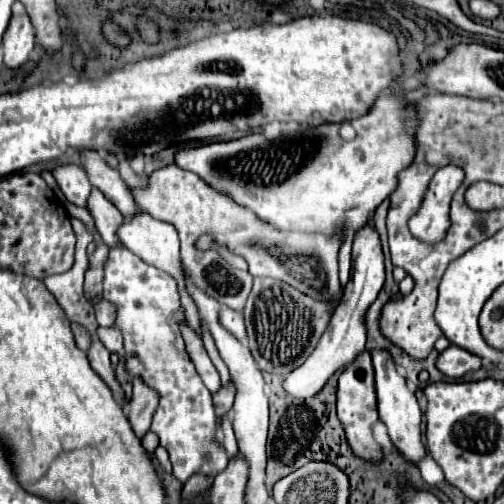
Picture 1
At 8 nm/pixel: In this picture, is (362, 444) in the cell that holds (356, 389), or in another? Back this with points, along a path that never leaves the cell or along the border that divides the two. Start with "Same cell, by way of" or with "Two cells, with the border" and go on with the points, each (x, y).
Same cell, by way of (366, 411)

